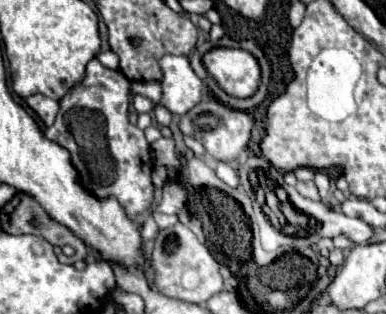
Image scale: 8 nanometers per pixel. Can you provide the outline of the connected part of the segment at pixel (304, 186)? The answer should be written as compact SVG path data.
M310 180L310 182L298 182L296 184L296 190L302 194L302 196L306 196L306 198L310 198L310 200L318 200L318 188L316 188L316 184Z

